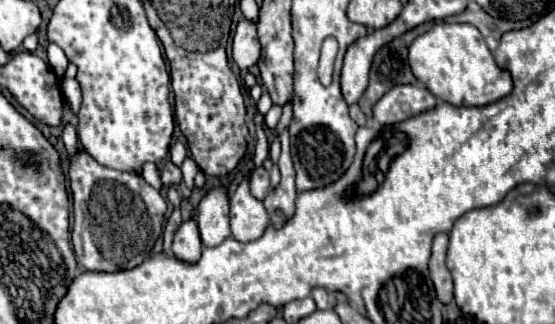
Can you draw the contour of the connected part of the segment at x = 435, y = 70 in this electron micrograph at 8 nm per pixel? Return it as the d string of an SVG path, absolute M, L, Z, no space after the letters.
M437 23L431 31L417 37L409 47L413 75L435 97L457 107L481 107L507 97L513 89L511 75L501 69L487 49L477 27L467 23Z

